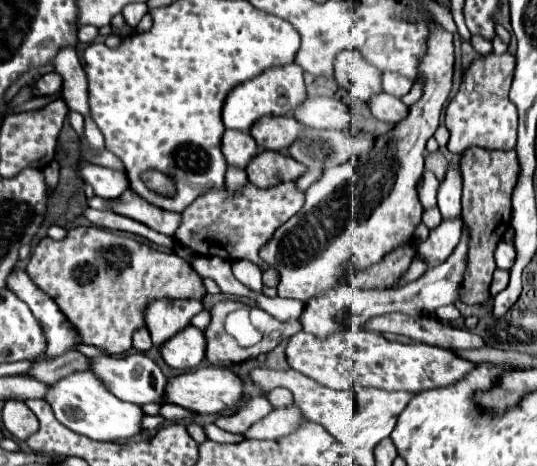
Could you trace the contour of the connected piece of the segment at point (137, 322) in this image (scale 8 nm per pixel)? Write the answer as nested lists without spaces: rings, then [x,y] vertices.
[[[94,225],[70,229],[60,241],[40,239],[26,273],[54,299],[80,333],[82,343],[102,347],[110,355],[132,347],[132,333],[144,327],[144,309],[154,299],[202,299],[206,295],[202,277],[182,257]]]

